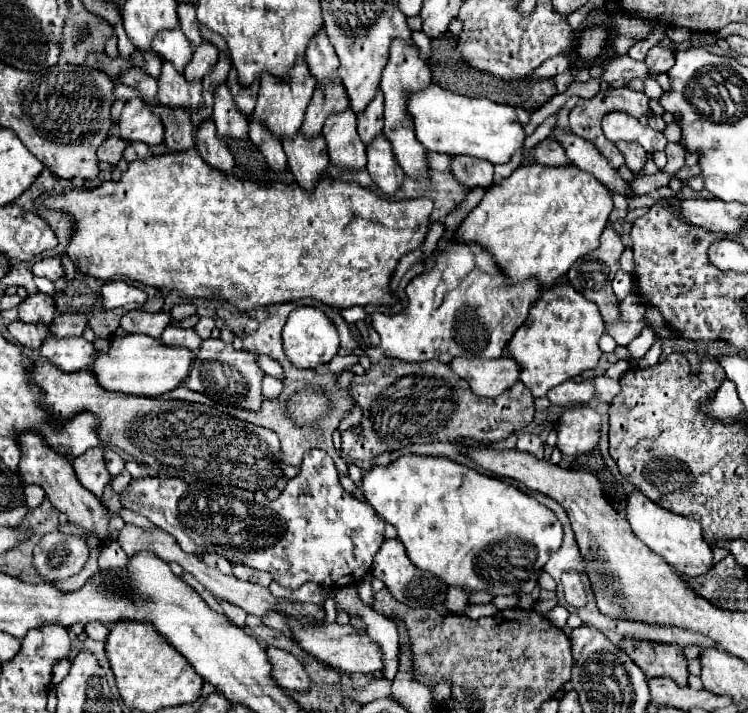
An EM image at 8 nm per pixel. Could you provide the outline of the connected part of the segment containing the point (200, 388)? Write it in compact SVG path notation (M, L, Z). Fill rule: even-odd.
M203 340L201 350L195 354L193 368L189 376L185 378L185 386L193 392L201 392L213 402L259 412L263 404L263 394L261 394L261 380L265 372L257 366L257 356L247 352L247 350L235 350L233 344L225 344L223 340Z

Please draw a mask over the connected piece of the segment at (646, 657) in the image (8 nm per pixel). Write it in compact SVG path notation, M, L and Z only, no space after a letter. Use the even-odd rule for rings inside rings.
M623 638L621 650L645 672L647 678L669 676L681 686L687 684L687 658L677 644L659 644L651 640Z

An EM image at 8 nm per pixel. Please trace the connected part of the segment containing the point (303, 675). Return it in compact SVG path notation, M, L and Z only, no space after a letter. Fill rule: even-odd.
M269 648L267 654L269 654L269 662L273 664L273 676L283 688L295 692L307 692L311 688L311 680L305 668L293 654L279 648Z

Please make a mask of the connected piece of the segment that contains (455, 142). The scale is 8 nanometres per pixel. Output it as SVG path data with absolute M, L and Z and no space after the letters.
M437 84L419 92L407 92L407 114L413 118L417 140L431 152L449 156L467 154L489 160L491 164L509 162L515 150L523 148L523 126L515 118L515 108L495 104L487 98L469 98L453 94Z

